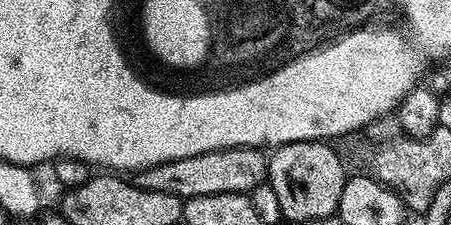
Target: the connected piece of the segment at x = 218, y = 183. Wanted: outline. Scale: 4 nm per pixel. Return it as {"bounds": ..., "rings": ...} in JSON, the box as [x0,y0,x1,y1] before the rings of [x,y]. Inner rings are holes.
{"bounds":[137,148,268,198],"rings":[[[222,148],[216,152],[197,154],[193,158],[177,158],[145,168],[138,173],[137,183],[145,190],[157,190],[161,194],[173,194],[180,198],[230,192],[249,194],[257,186],[268,183],[268,163],[268,153],[259,148]]]}

